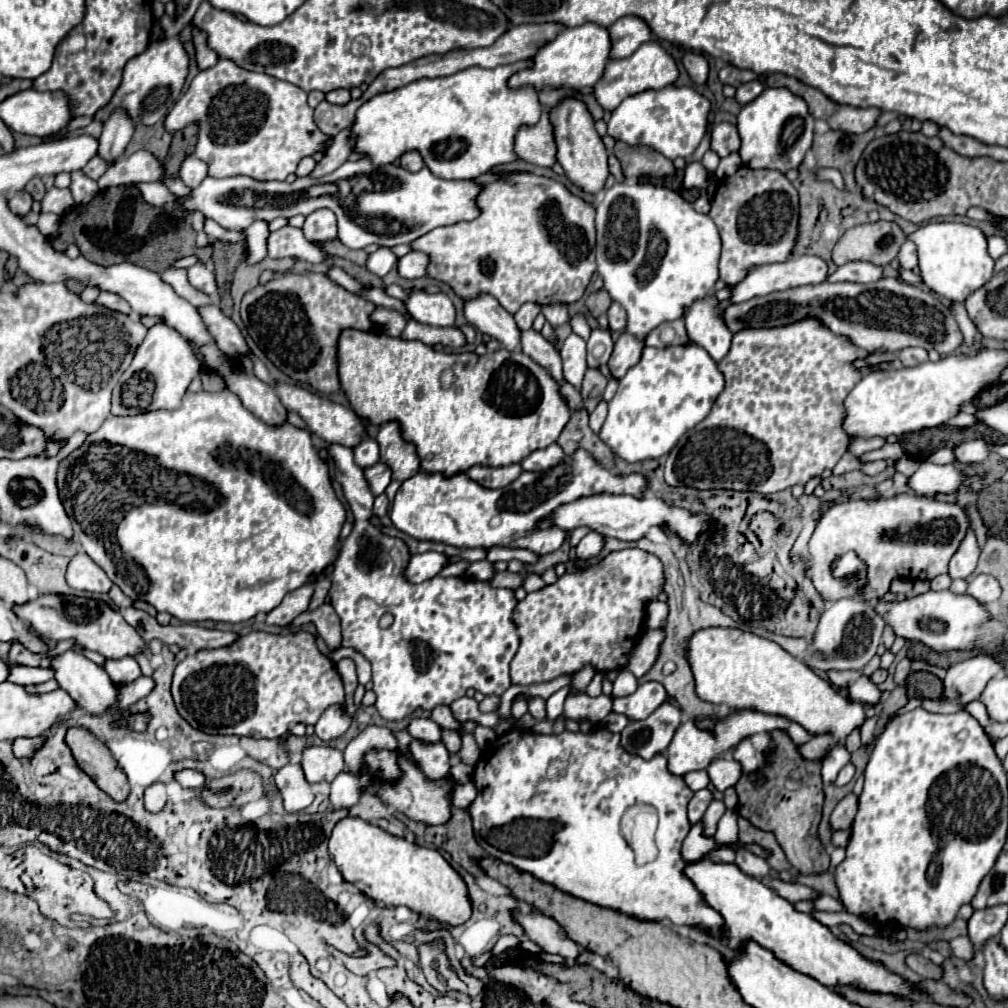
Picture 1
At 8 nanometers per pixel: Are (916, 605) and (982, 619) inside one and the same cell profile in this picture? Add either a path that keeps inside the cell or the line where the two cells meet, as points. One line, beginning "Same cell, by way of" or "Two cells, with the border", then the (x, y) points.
Same cell, by way of (948, 610)

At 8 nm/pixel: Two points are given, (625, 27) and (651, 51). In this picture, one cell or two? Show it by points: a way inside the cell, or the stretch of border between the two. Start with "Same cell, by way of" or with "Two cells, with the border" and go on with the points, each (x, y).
Two cells, with the border (611, 59), (627, 58), (628, 56), (634, 54), (634, 52), (642, 44), (645, 44), (646, 42), (649, 42), (651, 39), (654, 38)

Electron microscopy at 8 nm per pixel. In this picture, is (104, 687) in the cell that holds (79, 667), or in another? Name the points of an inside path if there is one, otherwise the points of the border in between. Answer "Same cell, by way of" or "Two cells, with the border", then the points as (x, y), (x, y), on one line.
Same cell, by way of (92, 677)

